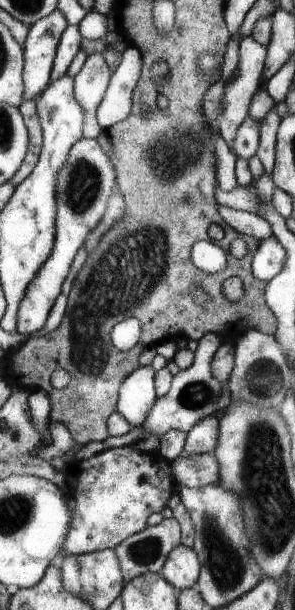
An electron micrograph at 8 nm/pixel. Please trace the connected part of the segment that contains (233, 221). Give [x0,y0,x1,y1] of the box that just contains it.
[218,206,274,240]

